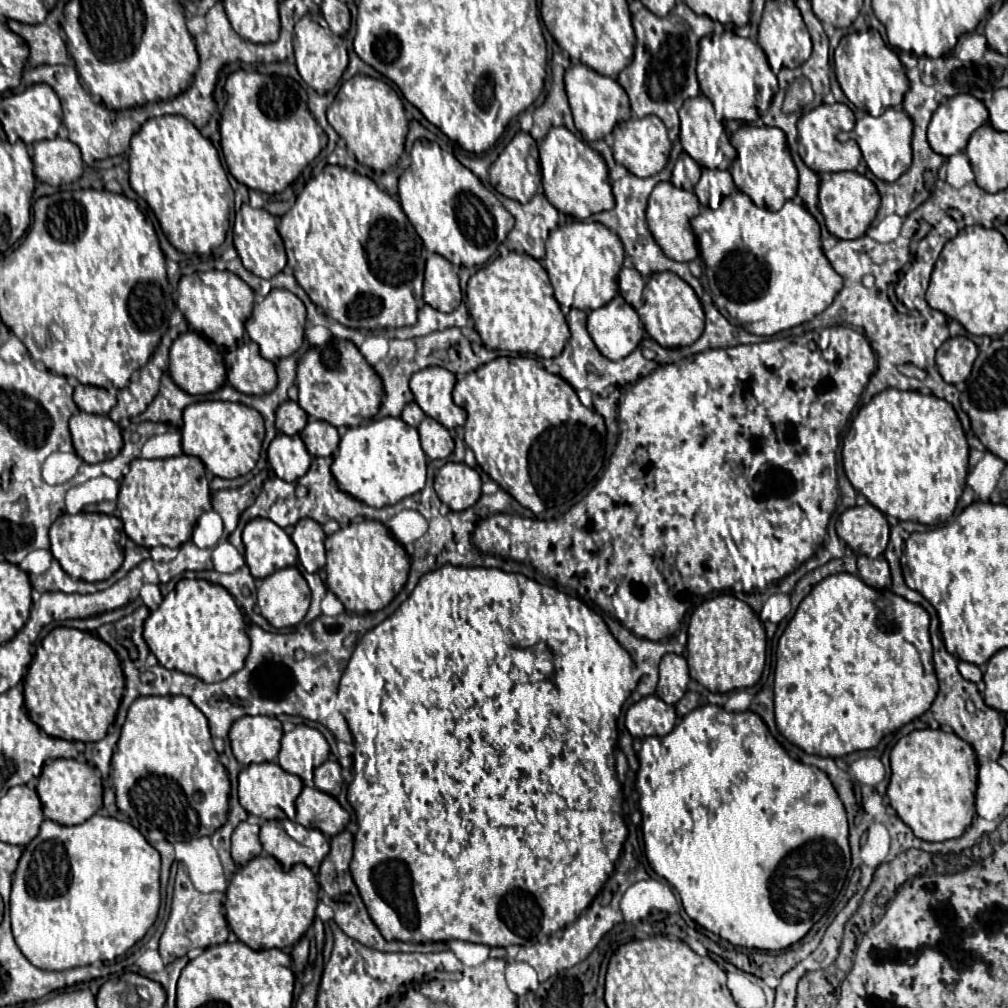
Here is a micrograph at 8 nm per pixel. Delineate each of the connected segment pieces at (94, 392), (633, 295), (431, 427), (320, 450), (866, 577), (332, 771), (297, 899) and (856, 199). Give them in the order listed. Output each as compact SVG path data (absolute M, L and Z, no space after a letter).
M85 384L75 386L73 400L79 406L79 410L91 412L91 414L109 414L109 410L117 404L117 398L113 392L107 392L105 388L85 386Z
M623 268L619 274L619 294L635 308L639 310L643 306L643 278L639 274L639 270L635 268Z
M429 416L419 424L419 436L421 436L421 446L423 446L425 454L433 460L447 458L455 448L451 434L437 420L433 420Z
M309 420L301 432L301 440L305 442L311 456L333 456L339 448L339 432L335 426L323 420Z
M859 556L857 560L857 568L859 568L859 576L863 578L865 584L869 584L871 588L889 588L891 586L891 572L889 572L889 564L883 556L879 558L867 558L867 556Z
M327 760L323 762L319 768L315 768L315 788L337 796L341 792L343 786L343 778L341 778L341 764L335 760Z
M257 856L241 866L225 894L225 916L237 938L253 950L291 948L313 924L319 902L319 884L305 864L295 864L289 872L273 856Z
M833 172L821 180L819 188L819 208L825 216L829 232L841 240L853 240L867 232L879 210L879 192L875 184L861 176L859 172Z

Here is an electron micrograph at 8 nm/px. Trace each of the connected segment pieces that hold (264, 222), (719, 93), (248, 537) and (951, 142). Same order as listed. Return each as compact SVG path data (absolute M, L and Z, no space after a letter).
M243 204L236 213L233 225L234 246L243 260L243 266L253 272L259 278L271 278L277 272L281 272L287 264L287 256L285 256L285 248L283 248L283 240L277 232L277 224L275 218L267 212L267 210L255 210L249 204Z
M725 30L719 36L705 36L699 46L697 78L701 92L713 102L717 116L721 120L755 122L769 108L771 98L777 92L777 78L767 64L765 52L753 40L741 38L731 30Z
M255 518L245 526L243 544L247 566L255 578L267 578L275 570L297 564L293 540L267 518Z
M957 94L947 98L933 112L927 140L941 156L963 152L971 134L989 120L989 112L981 100L971 94Z

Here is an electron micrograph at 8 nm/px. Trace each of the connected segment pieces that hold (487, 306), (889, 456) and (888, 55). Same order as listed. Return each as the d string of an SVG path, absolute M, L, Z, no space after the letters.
M509 252L477 270L467 284L467 308L483 344L491 350L555 358L569 340L569 326L553 296L547 272L527 254Z
M887 388L887 390L879 392L877 396L871 398L869 404L865 404L865 406L859 408L857 416L855 416L853 422L851 422L851 434L843 439L843 454L841 454L841 456L843 456L843 468L845 474L847 474L847 478L849 478L849 482L851 482L853 488L855 488L857 492L861 492L875 508L879 508L883 514L893 516L893 518L897 518L897 520L913 520L913 522L921 522L921 524L929 524L929 526L941 526L941 524L945 524L945 522L953 516L955 506L957 506L957 500L959 500L961 494L963 494L965 478L967 478L969 472L969 444L967 444L967 440L965 440L965 432L963 432L963 428L961 428L961 422L959 422L957 414L955 414L953 406L951 406L949 402L945 402L945 400L941 400L941 398L937 398L937 396L933 396L933 394L931 394L931 396L923 396L923 394L919 394L919 392L911 392L911 390L903 392L903 390L897 390L897 388Z
M869 28L867 32L851 32L845 34L839 42L839 46L835 48L833 55L834 72L837 74L837 80L841 84L841 90L845 92L845 96L861 110L867 110L871 116L881 116L887 108L891 106L899 106L903 102L905 92L909 90L909 80L905 74L905 68L899 60L899 56L883 42L881 34L873 28Z

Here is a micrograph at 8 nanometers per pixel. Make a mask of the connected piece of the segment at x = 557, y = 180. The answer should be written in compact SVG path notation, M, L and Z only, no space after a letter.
M565 126L551 128L545 140L539 144L539 164L545 196L559 212L577 220L587 220L591 214L611 210L615 206L611 178L603 156L585 142L581 142Z

